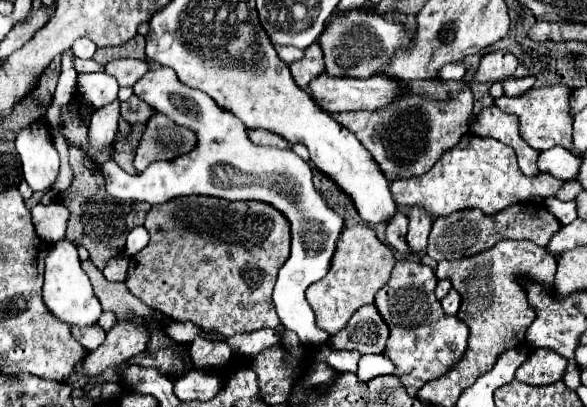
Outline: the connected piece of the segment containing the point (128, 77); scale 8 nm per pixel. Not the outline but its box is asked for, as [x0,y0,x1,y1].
[106,60,148,86]

